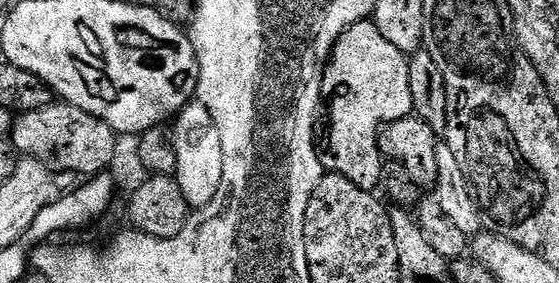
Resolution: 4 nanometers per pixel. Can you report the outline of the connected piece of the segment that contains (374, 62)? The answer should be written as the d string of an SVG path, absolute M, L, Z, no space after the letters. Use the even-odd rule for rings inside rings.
M373 19L361 20L334 43L330 59L326 61L326 69L322 75L322 94L328 98L324 104L324 123L320 128L320 139L317 141L318 161L322 163L327 173L348 178L360 190L377 193L383 187L382 165L384 157L378 145L378 135L386 125L414 112L412 102L412 86L408 83L410 62L407 53L396 50L384 34L374 24Z

